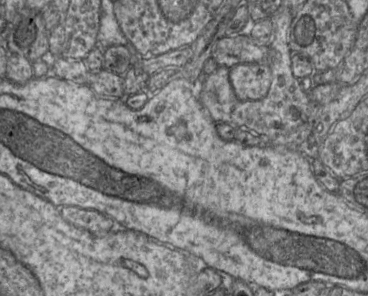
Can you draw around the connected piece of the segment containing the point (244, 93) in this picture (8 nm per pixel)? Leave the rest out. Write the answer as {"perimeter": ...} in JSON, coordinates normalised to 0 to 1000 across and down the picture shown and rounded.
{"perimeter":[[[726,209],[647,216],[622,233],[622,270],[652,341],[715,334],[739,280]]]}

